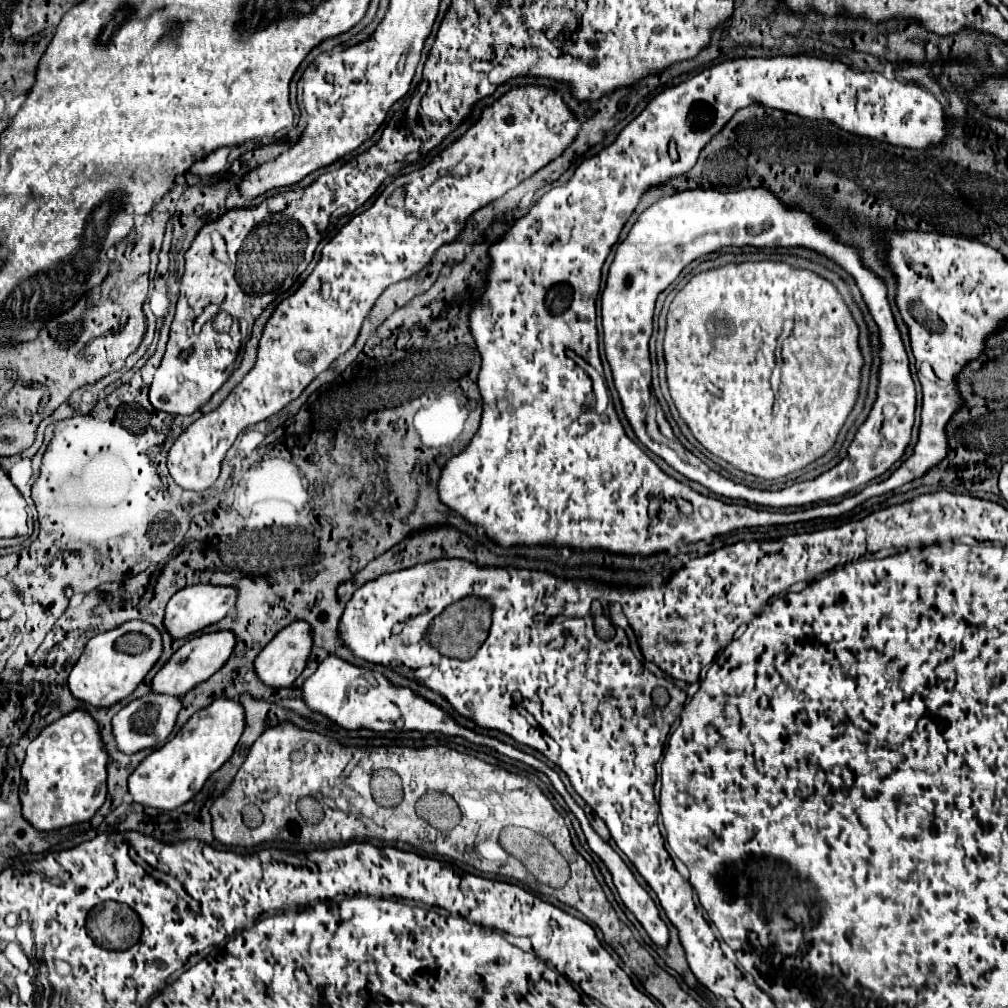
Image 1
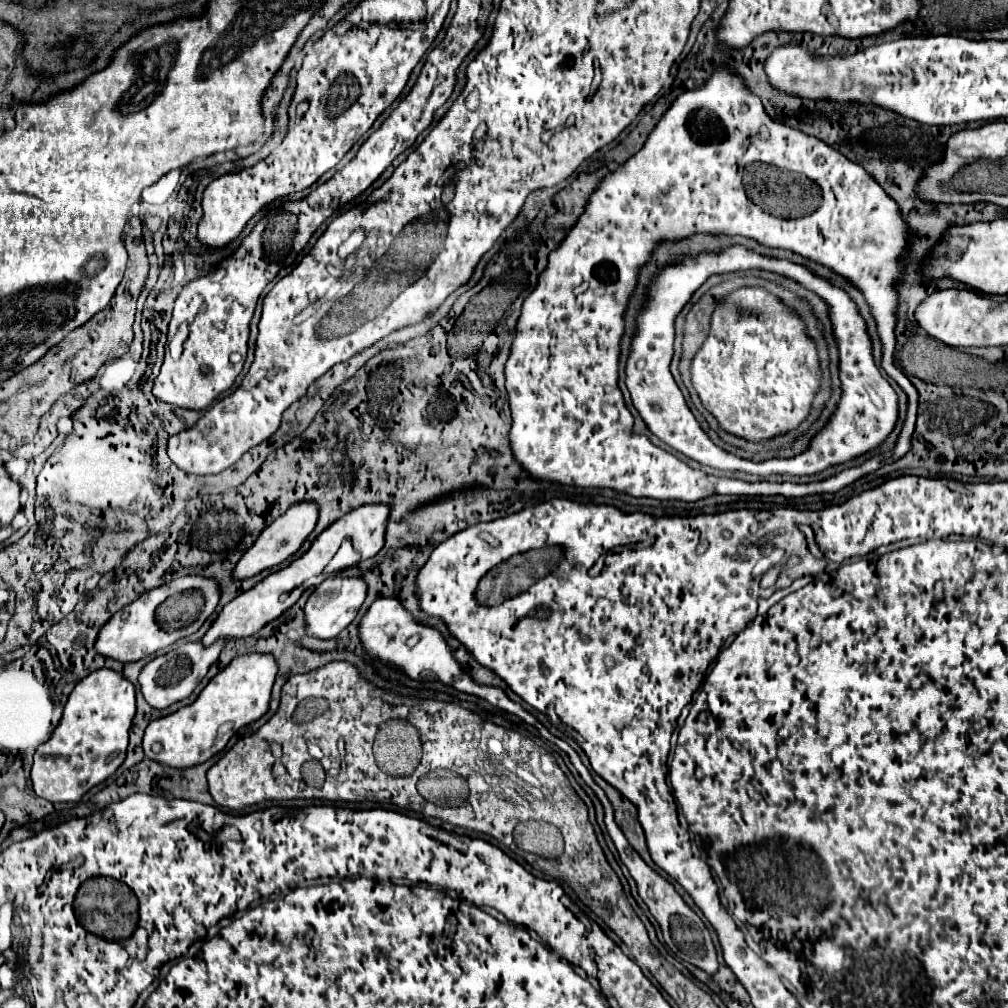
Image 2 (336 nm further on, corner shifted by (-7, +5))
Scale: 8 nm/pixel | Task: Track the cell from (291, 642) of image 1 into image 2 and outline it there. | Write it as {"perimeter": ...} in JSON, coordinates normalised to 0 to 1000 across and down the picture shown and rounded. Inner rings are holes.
{"perimeter":[[[326,573],[316,579],[303,599],[303,627],[311,633],[328,635],[350,617],[362,595],[362,577],[354,573]]]}

